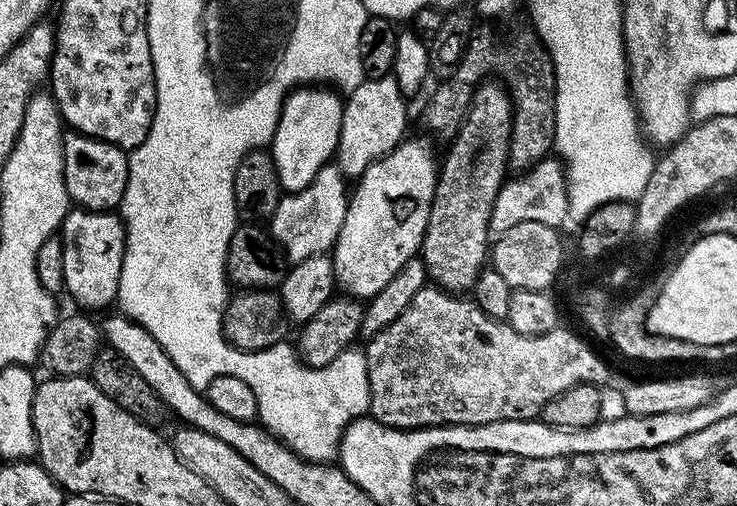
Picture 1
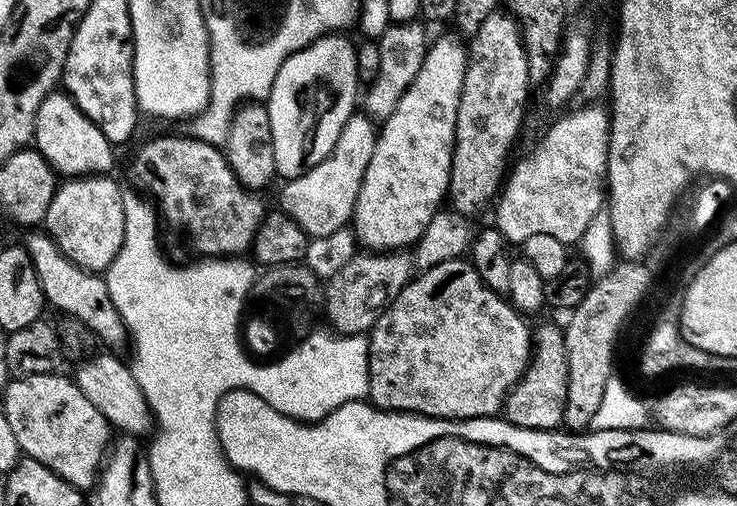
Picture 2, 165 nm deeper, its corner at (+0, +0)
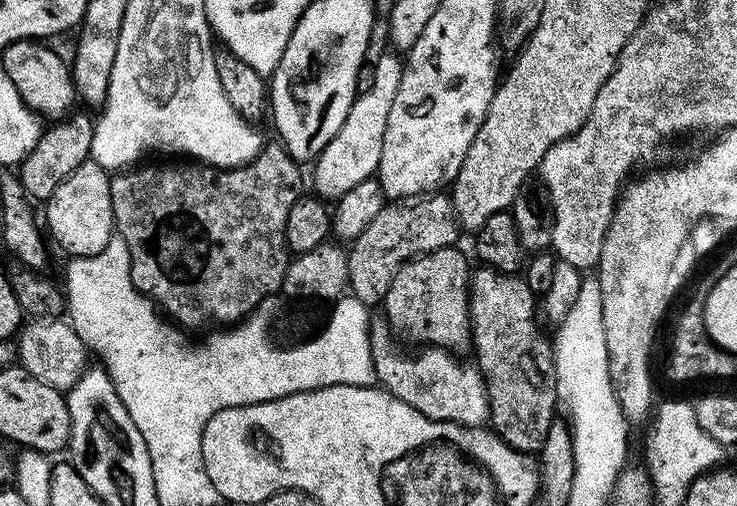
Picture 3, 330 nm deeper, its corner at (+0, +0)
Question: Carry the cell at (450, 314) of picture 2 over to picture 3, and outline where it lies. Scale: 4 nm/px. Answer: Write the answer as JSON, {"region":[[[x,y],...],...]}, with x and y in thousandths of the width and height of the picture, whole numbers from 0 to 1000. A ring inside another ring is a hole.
{"region":[[[615,486],[563,506],[535,542],[535,557],[529,557],[518,603],[533,658],[543,662],[544,656],[563,684],[604,692],[620,692],[636,678],[640,662],[640,626],[635,621],[638,528],[621,492]]]}

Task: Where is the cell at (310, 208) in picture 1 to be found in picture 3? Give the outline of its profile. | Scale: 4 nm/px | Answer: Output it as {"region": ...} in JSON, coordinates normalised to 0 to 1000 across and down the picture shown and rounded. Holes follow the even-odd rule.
{"region":[[[525,101],[507,119],[509,164],[501,180],[484,188],[475,209],[475,225],[469,225],[469,241],[464,241],[464,257],[459,257],[453,273],[448,273],[445,287],[426,318],[426,379],[436,391],[464,389],[480,368],[486,368],[486,360],[503,356],[514,342],[524,233],[529,233],[529,209],[535,209],[535,192],[540,186],[540,170],[548,144],[548,119],[536,101]]]}

